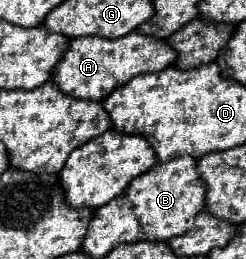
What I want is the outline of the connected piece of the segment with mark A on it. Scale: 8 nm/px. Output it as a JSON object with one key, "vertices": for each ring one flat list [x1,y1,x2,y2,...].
{"vertices":[[137,30,113,40,101,36,85,36,71,40,71,48,57,64,53,80,61,88,61,92,71,94,75,98,105,100,115,88,127,84,131,78,145,72,165,70,177,60,175,56,177,52,167,44,167,40,145,36]]}

